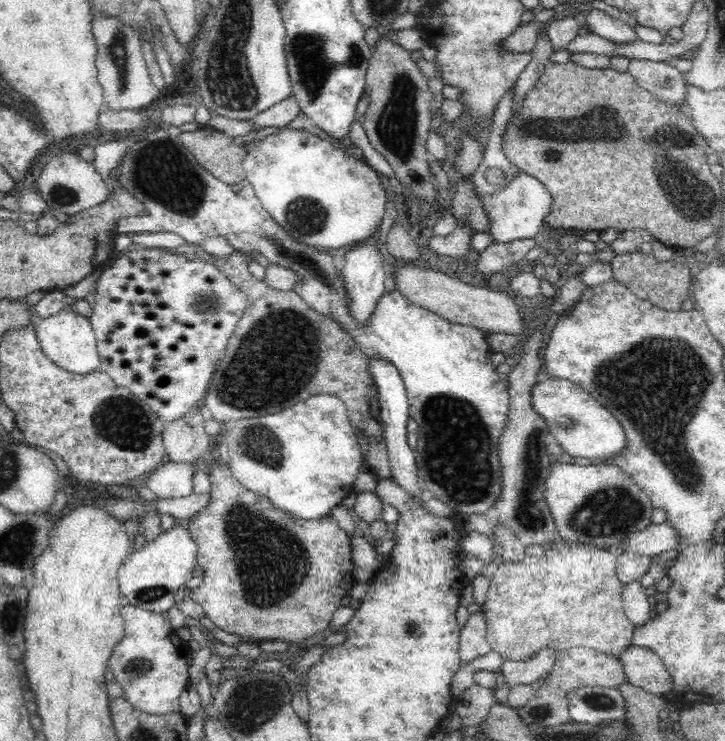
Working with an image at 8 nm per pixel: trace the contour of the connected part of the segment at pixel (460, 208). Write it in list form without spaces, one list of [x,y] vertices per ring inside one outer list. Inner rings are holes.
[[[472,172],[472,176],[470,178],[460,178],[460,174],[458,174],[458,182],[457,182],[457,189],[452,199],[452,216],[456,220],[456,225],[464,225],[464,227],[469,227],[472,230],[472,234],[474,233],[481,233],[488,231],[488,217],[486,212],[482,206],[482,199],[477,198],[478,196],[478,188],[473,188],[474,180],[474,172]]]

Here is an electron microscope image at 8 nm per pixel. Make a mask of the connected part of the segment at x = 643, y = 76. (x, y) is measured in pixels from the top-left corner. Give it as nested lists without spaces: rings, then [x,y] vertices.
[[[631,60],[628,71],[642,88],[658,100],[684,105],[687,86],[674,63]]]

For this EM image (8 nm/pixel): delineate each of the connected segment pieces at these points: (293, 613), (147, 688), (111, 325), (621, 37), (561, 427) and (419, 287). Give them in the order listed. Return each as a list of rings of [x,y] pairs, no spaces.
[[[219,457],[213,458],[210,461],[210,483],[211,492],[209,503],[206,507],[202,508],[192,518],[189,519],[188,532],[193,537],[194,543],[197,544],[196,564],[201,565],[202,578],[201,583],[191,592],[190,598],[200,604],[204,615],[216,625],[218,629],[228,632],[228,634],[236,634],[241,637],[244,636],[241,642],[253,643],[258,642],[258,646],[262,641],[268,640],[284,640],[288,644],[294,642],[304,642],[315,634],[326,630],[331,624],[331,619],[335,610],[342,607],[342,598],[349,594],[349,590],[355,583],[354,576],[352,575],[354,568],[352,568],[351,561],[351,537],[348,536],[331,514],[318,517],[317,519],[304,520],[294,517],[289,512],[280,510],[277,506],[270,503],[264,496],[248,491],[242,484],[236,481],[236,478],[231,474],[231,471],[224,464]]]
[[[123,604],[120,612],[125,632],[111,653],[109,669],[122,686],[125,699],[148,715],[178,713],[178,694],[188,685],[186,660],[191,651],[178,639],[166,614],[128,604]]]
[[[131,248],[125,250],[120,258],[114,258],[110,262],[106,262],[101,268],[102,272],[100,272],[93,288],[95,302],[89,318],[98,340],[98,353],[101,359],[100,371],[110,376],[116,385],[130,390],[134,396],[148,404],[152,411],[158,415],[159,419],[166,422],[166,424],[178,422],[194,406],[201,405],[205,399],[205,394],[212,376],[214,376],[215,368],[218,366],[219,361],[222,360],[228,341],[230,341],[238,321],[247,309],[247,296],[212,263],[212,259],[200,257],[189,259],[184,254],[176,254],[171,250]]]
[[[590,10],[585,13],[585,24],[590,33],[597,34],[610,42],[628,44],[636,40],[636,32],[620,18],[608,15],[602,10]]]
[[[552,377],[537,383],[530,396],[532,409],[546,422],[549,435],[556,439],[562,451],[574,458],[590,458],[596,464],[607,464],[628,443],[625,429],[613,414],[607,412],[589,392],[570,380]]]
[[[396,266],[396,288],[416,306],[424,307],[428,311],[435,312],[443,319],[451,323],[476,327],[486,334],[514,334],[528,335],[526,323],[522,319],[520,307],[514,303],[508,294],[493,291],[484,284],[484,288],[468,286],[456,278],[448,278],[446,274],[434,272],[434,270],[420,270],[414,266]]]

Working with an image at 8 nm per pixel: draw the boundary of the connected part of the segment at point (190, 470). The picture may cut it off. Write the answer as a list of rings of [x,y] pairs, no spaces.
[[[164,461],[160,464],[150,478],[146,487],[158,499],[184,498],[192,494],[192,478],[196,465],[190,463],[176,464]]]

